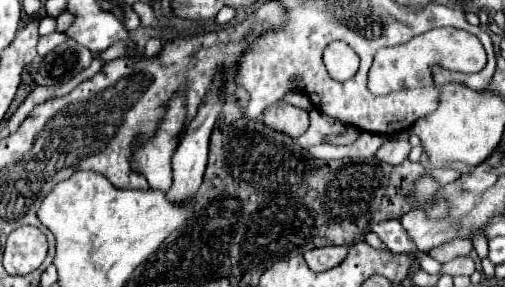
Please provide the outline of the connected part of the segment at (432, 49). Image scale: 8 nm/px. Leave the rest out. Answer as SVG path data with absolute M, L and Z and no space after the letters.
M436 28L419 35L405 44L394 46L394 48L382 48L378 50L374 64L368 74L368 86L372 94L388 94L392 90L402 88L414 88L414 86L430 86L433 80L432 72L434 66L454 70L454 72L480 72L486 64L486 52L474 34L458 28Z

